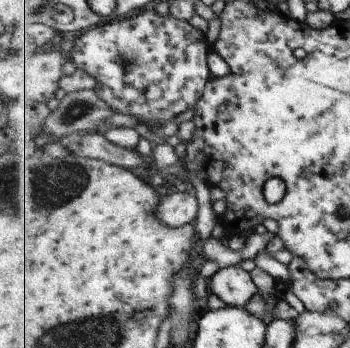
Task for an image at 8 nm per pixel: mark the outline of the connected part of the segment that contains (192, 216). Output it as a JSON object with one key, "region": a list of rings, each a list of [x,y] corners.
{"region":[[[186,190],[162,200],[162,208],[158,208],[158,214],[170,226],[184,226],[196,220],[198,208],[198,198],[193,191]]]}

